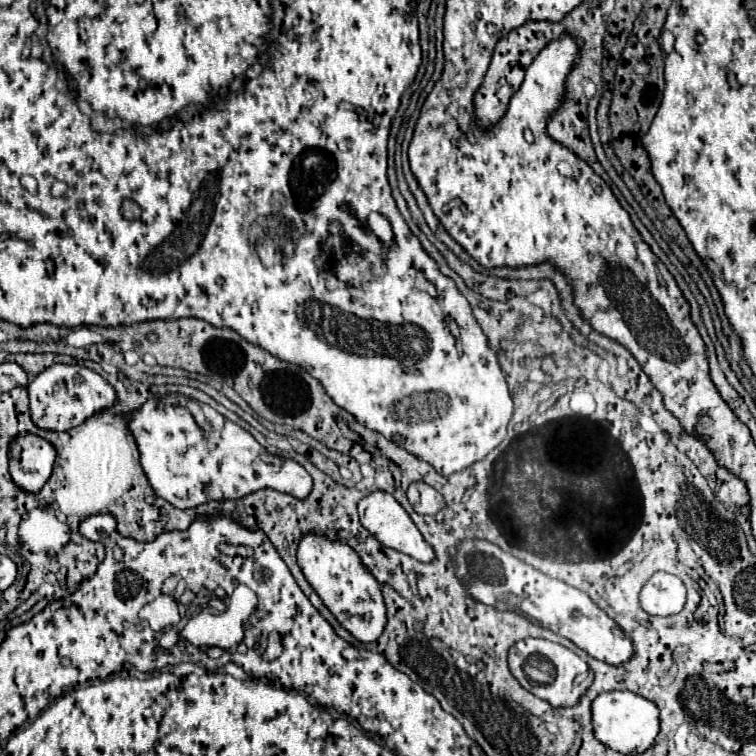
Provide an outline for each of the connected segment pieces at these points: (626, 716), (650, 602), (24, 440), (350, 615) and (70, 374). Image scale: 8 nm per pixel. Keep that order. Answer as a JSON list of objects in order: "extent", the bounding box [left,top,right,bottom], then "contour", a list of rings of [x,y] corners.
[{"extent":[591,691,659,755],"contour":[[[611,691],[601,693],[593,701],[591,709],[593,709],[593,731],[603,745],[623,755],[643,753],[649,747],[653,747],[655,737],[659,733],[659,709],[653,701],[631,691]]]},{"extent":[641,573,685,615],"contour":[[[655,573],[641,589],[641,607],[651,615],[675,615],[685,605],[685,585],[677,575]]]},{"extent":[9,433,55,493],"contour":[[[20,433],[16,438],[21,446],[21,456],[18,461],[10,458],[9,471],[13,483],[27,493],[39,493],[47,479],[51,477],[51,467],[55,463],[55,449],[49,441]]]},{"extent":[297,535,387,643],"contour":[[[305,535],[297,551],[299,565],[305,579],[311,583],[323,605],[335,615],[335,619],[361,643],[373,643],[383,633],[387,617],[381,587],[361,565],[359,555],[345,543],[329,541],[321,535]]]},{"extent":[27,365,115,431],"contour":[[[53,365],[33,377],[27,387],[31,419],[47,431],[67,431],[115,401],[113,387],[95,371],[81,365]]]}]

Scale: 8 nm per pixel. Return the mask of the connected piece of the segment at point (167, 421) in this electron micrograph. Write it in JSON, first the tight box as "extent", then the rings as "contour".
{"extent":[131,399,313,509],"contour":[[[157,399],[147,401],[131,421],[131,431],[141,453],[141,467],[159,497],[179,509],[189,509],[211,499],[245,497],[267,487],[299,497],[311,493],[313,481],[299,463],[271,455],[251,433],[231,423],[209,405],[201,407],[211,421],[209,437],[203,435],[187,409],[181,405],[157,407]]]}

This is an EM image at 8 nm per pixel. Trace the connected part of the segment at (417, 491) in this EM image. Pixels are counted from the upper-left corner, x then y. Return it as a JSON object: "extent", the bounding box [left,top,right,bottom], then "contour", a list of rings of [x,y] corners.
{"extent":[407,483,443,513],"contour":[[[413,483],[407,489],[407,499],[417,513],[437,513],[443,507],[443,497],[427,483]]]}

